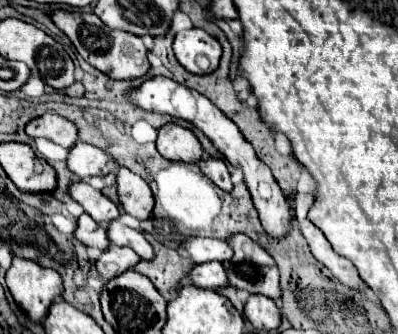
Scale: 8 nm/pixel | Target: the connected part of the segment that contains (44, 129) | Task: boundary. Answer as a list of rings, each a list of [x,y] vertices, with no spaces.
[[[47,112],[47,114],[31,120],[25,130],[31,138],[43,136],[43,138],[63,146],[65,150],[71,150],[77,142],[77,126],[53,112]]]

